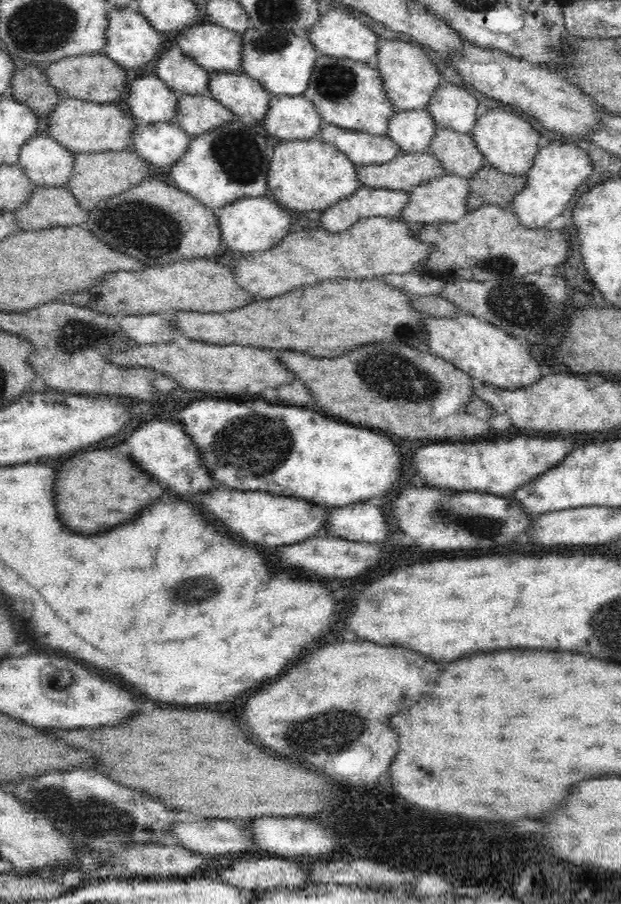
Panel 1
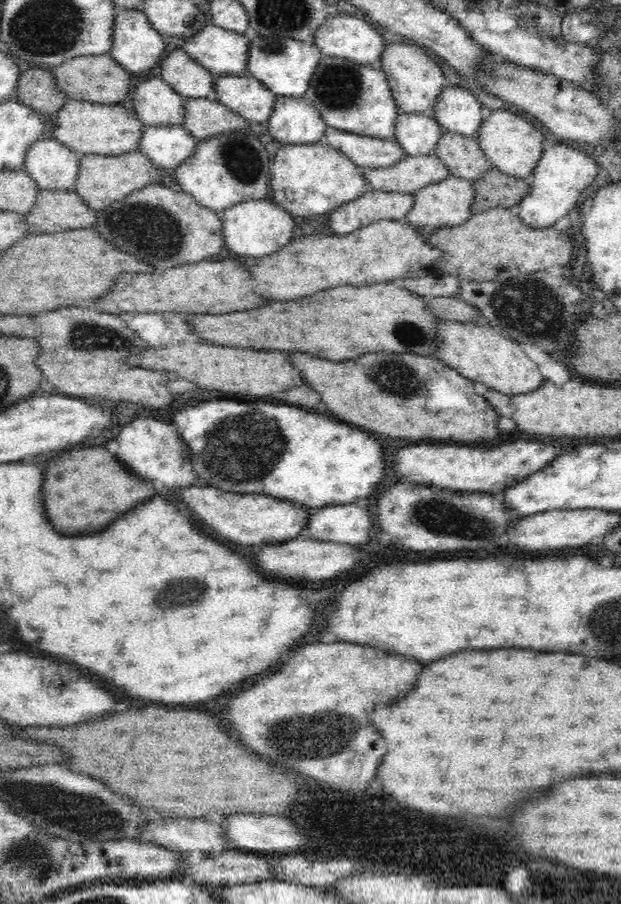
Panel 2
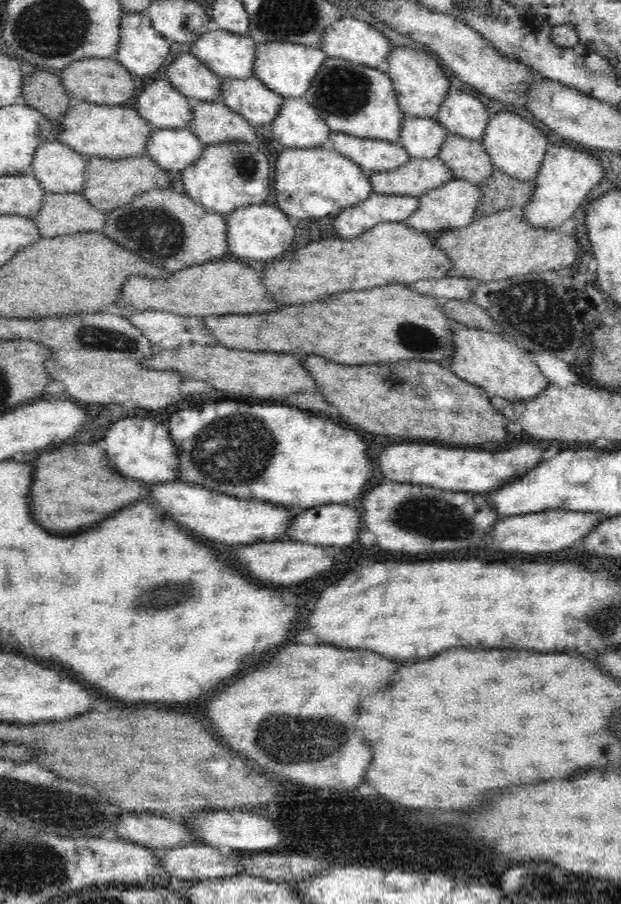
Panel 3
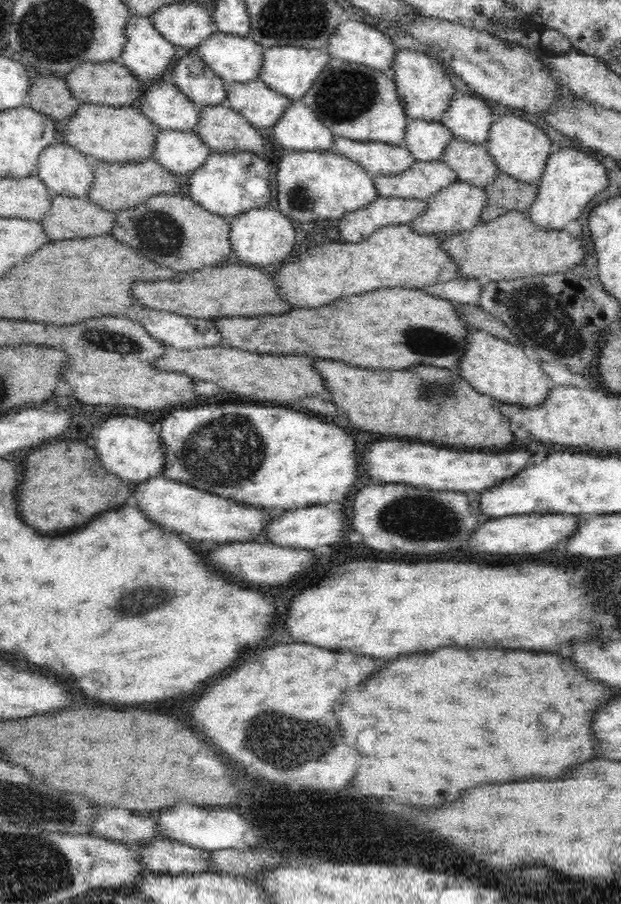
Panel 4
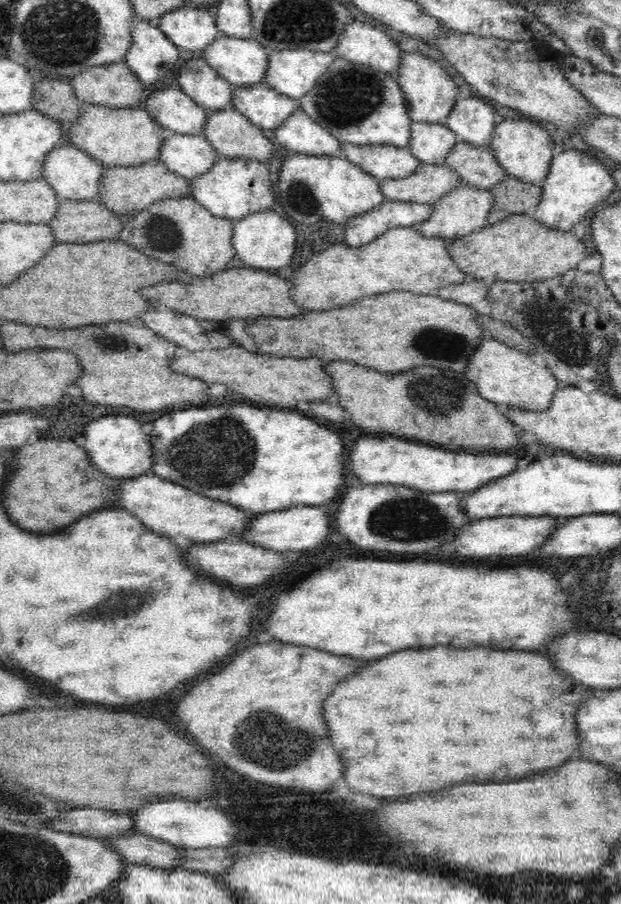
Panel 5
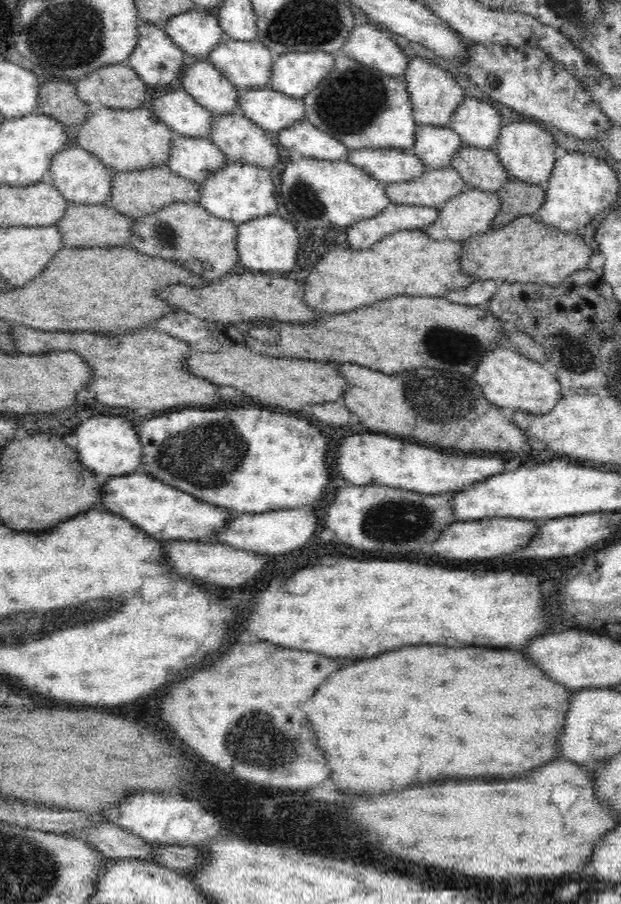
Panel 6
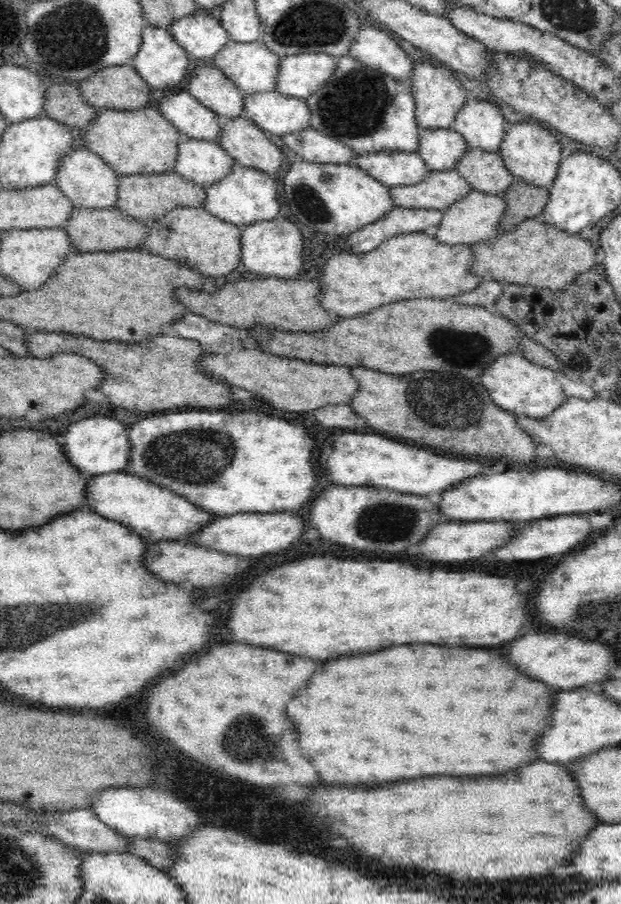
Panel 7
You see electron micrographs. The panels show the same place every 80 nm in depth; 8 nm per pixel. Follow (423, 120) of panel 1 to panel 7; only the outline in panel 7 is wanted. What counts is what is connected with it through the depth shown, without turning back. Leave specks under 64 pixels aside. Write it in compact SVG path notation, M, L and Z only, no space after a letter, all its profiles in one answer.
M453 128L421 129L419 132L418 153L430 171L456 169L468 150L466 139Z

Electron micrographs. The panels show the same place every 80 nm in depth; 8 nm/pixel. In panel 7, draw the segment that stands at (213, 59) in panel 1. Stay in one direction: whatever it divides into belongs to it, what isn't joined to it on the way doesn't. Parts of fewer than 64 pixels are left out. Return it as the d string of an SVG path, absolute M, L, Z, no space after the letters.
M261 39L254 42L229 42L214 56L214 64L238 87L244 95L276 91L281 58Z

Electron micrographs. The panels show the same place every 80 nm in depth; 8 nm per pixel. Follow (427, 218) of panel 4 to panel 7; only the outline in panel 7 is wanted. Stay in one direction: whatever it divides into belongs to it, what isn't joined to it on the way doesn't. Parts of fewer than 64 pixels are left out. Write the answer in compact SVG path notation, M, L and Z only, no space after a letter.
M472 191L462 198L461 201L455 202L443 214L442 224L433 232L436 241L442 244L468 245L489 241L498 237L501 232L498 226L502 222L501 218L506 210L507 204L503 195L493 195Z

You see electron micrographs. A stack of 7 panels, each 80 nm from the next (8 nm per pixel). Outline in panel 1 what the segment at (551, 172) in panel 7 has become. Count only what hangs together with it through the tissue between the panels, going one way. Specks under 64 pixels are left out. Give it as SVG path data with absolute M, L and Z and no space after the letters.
M501 109L482 110L473 130L475 144L483 154L486 164L496 167L504 174L526 175L537 155L541 134L517 113Z

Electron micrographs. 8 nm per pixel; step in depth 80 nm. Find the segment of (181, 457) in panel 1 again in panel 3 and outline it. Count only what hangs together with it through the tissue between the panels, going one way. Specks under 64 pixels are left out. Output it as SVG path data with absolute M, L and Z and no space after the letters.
M124 418L112 422L104 432L106 454L110 454L110 462L122 470L128 478L138 478L140 482L176 481L178 471L177 446L172 442L168 428L164 424L156 424L146 418Z

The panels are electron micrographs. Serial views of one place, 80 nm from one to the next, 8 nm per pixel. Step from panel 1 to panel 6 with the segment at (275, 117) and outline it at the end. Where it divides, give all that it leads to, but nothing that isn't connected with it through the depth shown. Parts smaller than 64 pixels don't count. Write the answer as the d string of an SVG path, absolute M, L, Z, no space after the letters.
M302 119L293 127L280 131L280 144L292 150L294 157L314 158L325 161L344 161L350 148L333 136Z

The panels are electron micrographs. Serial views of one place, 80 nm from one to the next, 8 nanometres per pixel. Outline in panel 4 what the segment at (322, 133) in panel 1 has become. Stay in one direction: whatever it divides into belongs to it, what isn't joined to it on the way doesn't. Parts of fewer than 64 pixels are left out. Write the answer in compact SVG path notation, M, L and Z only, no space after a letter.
M335 138L334 151L359 164L375 179L377 176L388 176L405 173L417 160L407 146L383 142L354 142L345 138Z

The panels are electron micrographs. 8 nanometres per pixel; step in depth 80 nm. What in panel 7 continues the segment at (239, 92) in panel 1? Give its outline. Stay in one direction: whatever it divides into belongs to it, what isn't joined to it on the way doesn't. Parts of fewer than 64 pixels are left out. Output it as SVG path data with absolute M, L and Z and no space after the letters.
M278 91L245 95L242 117L276 136L300 132L311 126L306 99L288 97Z

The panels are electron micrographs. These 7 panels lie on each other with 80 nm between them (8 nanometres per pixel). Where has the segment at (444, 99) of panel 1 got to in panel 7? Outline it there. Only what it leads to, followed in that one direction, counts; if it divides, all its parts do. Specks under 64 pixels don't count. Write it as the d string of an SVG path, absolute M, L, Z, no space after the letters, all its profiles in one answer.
M470 98L458 111L453 129L467 142L468 148L499 152L506 128L504 116L494 101Z

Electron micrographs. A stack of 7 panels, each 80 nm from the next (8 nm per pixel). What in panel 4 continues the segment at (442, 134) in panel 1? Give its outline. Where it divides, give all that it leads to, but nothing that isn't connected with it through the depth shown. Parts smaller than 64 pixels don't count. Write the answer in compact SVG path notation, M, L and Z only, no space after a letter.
M454 138L444 149L442 160L454 170L460 181L483 189L500 172L486 143L472 144Z

